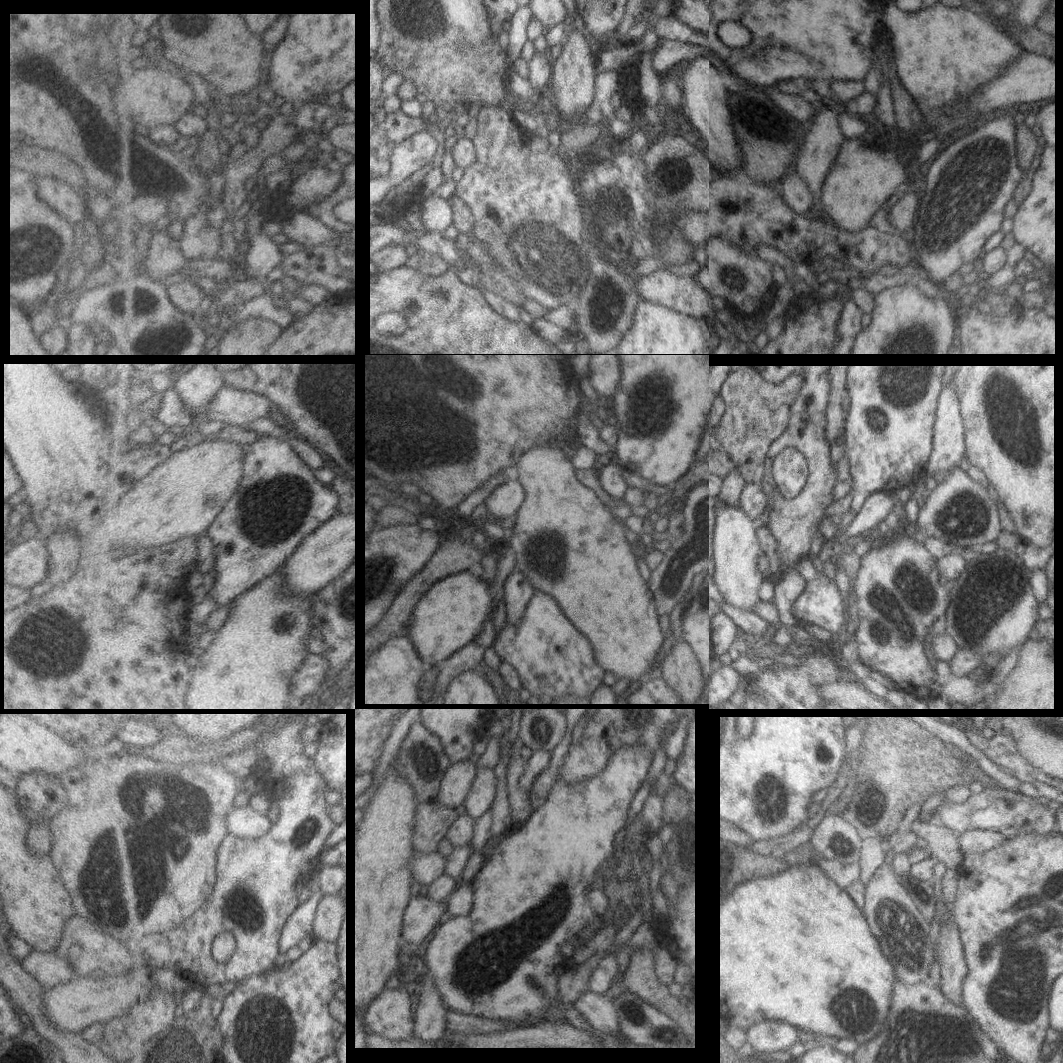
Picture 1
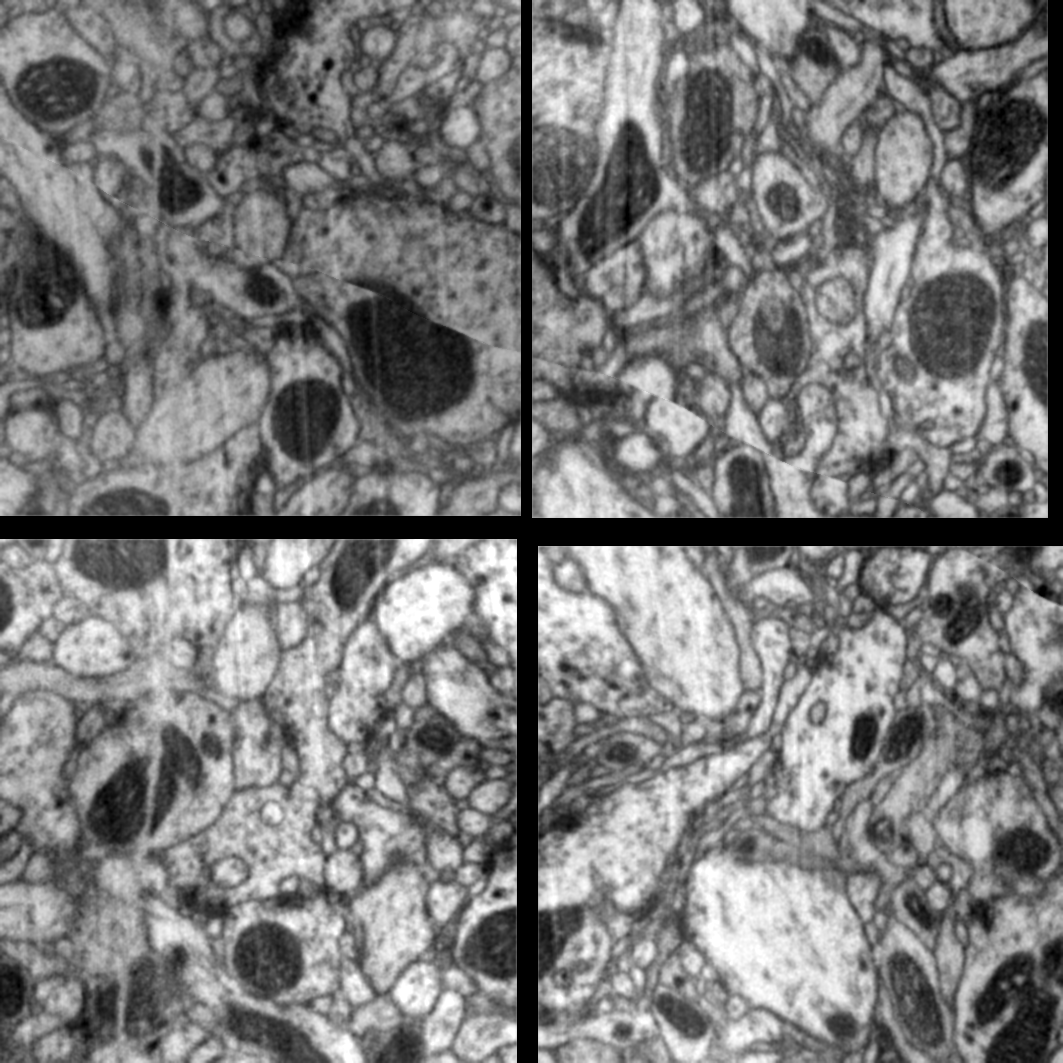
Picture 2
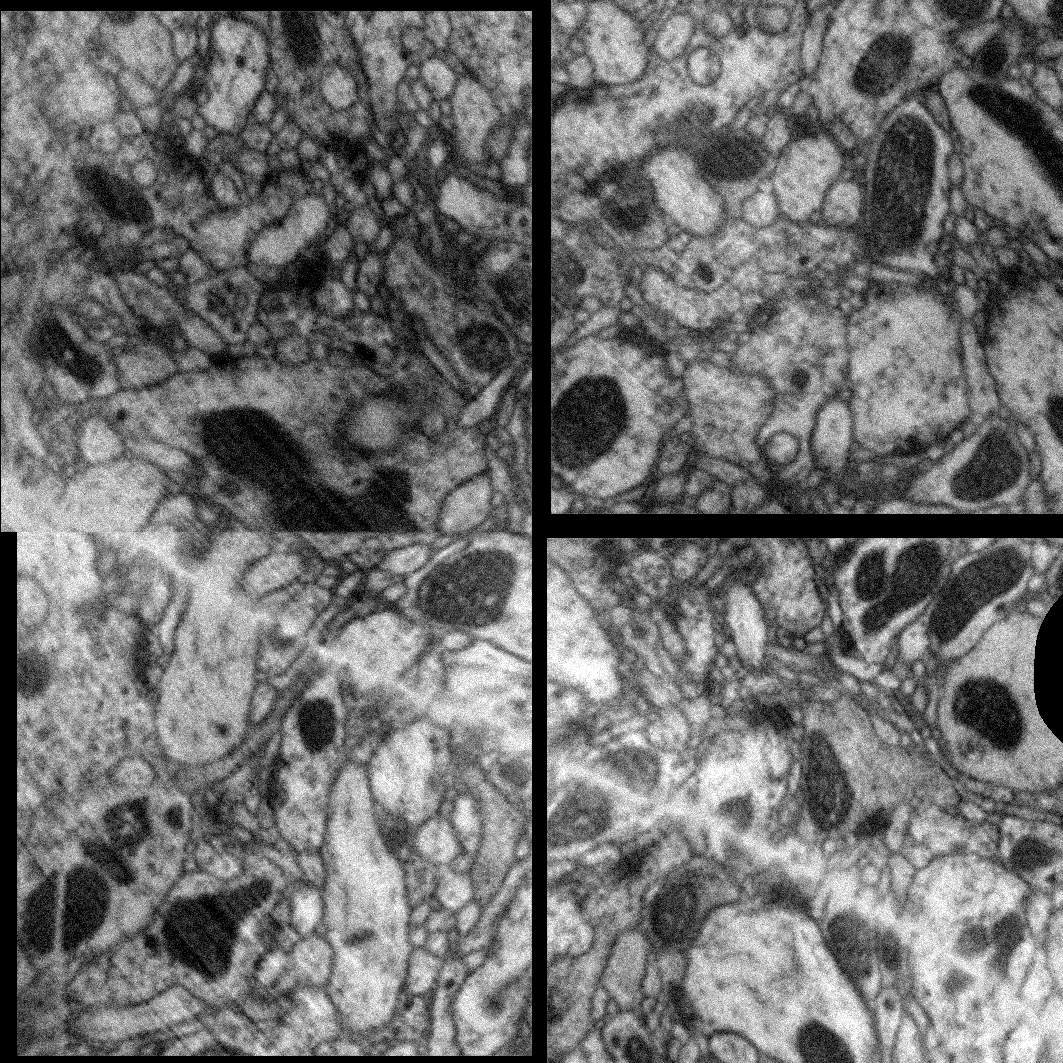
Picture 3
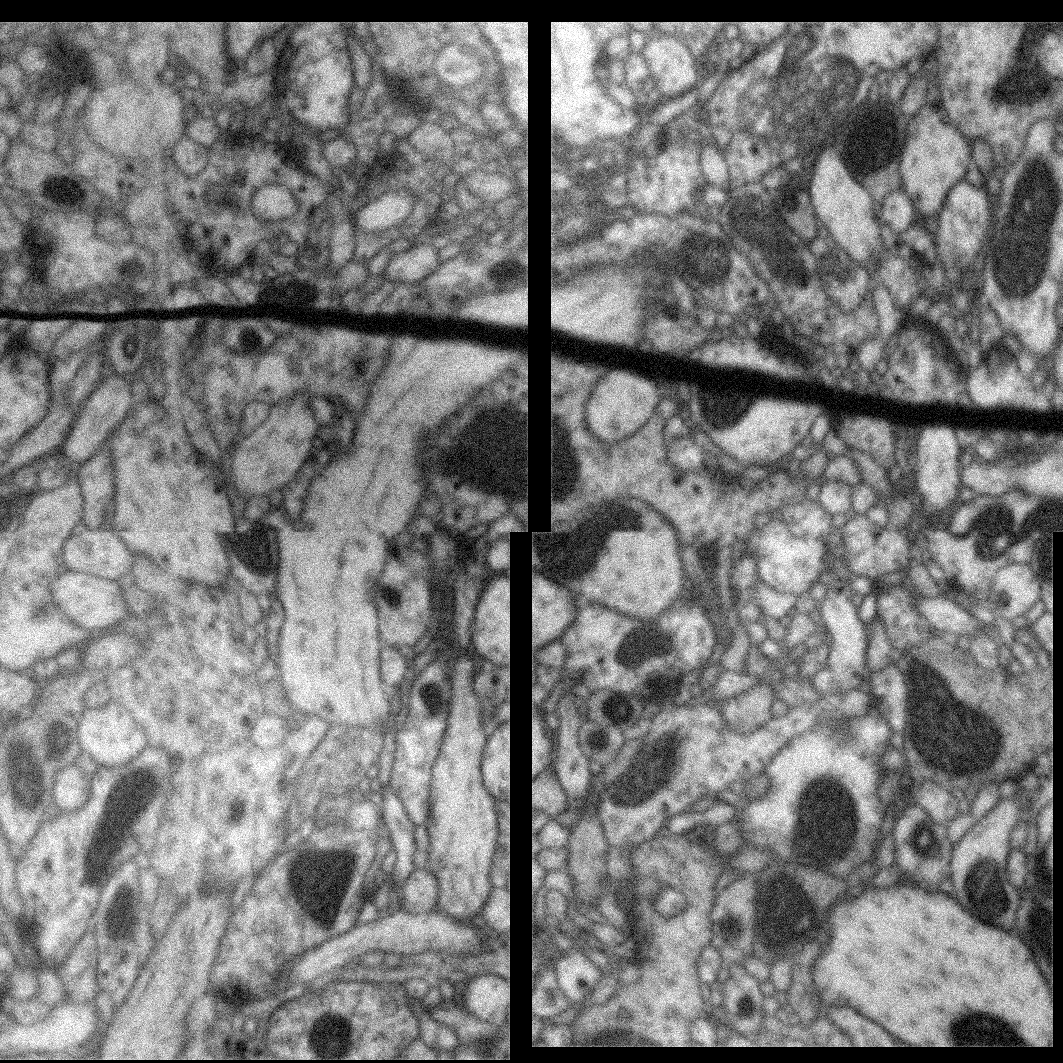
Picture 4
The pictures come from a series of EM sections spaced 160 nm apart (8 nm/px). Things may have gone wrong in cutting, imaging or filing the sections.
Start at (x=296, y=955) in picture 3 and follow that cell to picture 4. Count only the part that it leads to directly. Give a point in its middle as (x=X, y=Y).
(x=420, y=893)

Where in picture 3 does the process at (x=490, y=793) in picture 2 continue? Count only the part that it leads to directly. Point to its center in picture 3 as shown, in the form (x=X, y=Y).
(x=467, y=813)

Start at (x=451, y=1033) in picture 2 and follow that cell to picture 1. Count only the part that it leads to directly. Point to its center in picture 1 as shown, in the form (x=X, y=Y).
(x=432, y=1014)

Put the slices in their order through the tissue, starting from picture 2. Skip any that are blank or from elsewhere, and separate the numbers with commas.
2, 1, 3, 4

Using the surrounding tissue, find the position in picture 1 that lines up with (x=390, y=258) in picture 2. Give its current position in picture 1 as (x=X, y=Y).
(x=397, y=338)

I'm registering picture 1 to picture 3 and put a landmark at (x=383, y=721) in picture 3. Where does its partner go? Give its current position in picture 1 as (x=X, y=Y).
(x=468, y=674)

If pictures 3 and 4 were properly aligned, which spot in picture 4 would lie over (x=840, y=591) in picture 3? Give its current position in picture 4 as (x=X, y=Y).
(x=934, y=532)

